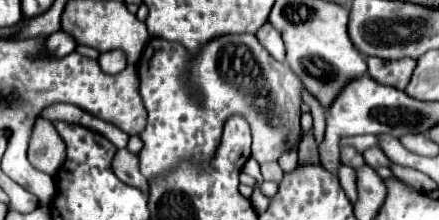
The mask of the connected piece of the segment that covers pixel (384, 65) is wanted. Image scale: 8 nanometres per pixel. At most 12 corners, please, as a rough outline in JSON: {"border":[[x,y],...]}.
{"border":[[366,57],[368,73],[382,85],[406,89],[414,59]]}

